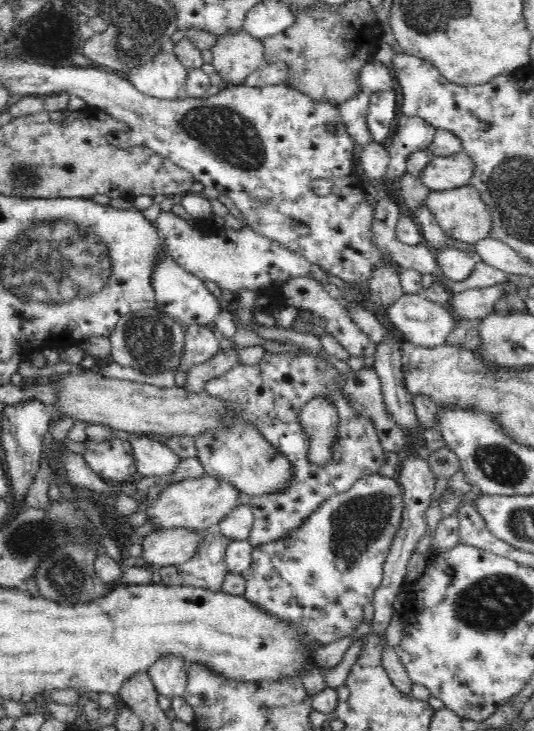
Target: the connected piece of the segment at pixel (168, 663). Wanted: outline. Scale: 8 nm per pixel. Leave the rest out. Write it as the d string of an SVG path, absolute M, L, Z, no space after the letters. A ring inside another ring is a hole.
M165 657L152 664L147 673L157 693L170 699L182 697L187 685L188 664L178 657Z

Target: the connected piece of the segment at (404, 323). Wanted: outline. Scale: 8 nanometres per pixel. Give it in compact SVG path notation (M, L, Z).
M420 293L399 296L383 308L383 314L385 314L385 322L400 332L402 340L424 348L445 344L448 333L456 324L449 310L449 303L436 304Z

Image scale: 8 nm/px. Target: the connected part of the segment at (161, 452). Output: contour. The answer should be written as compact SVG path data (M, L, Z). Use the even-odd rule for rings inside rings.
M131 432L128 436L137 472L142 476L167 475L180 460L177 454L162 442L149 438L147 433Z

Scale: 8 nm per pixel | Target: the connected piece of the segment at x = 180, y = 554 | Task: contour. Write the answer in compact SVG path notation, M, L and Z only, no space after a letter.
M187 528L153 531L142 539L142 556L152 568L179 565L190 560L203 532Z

